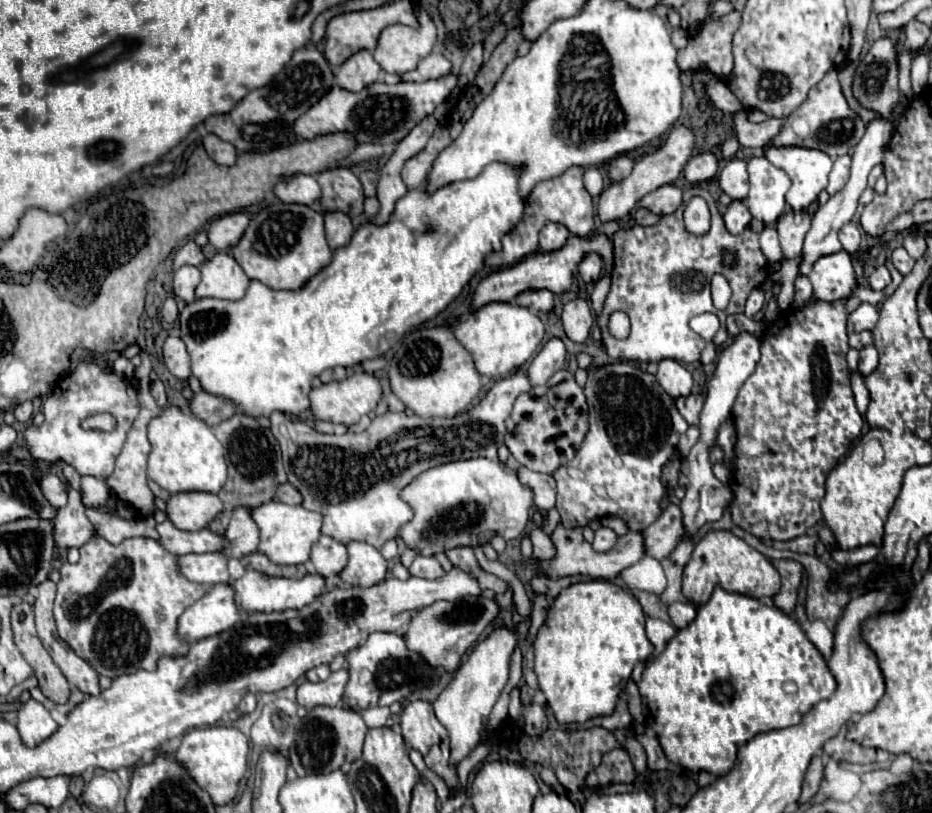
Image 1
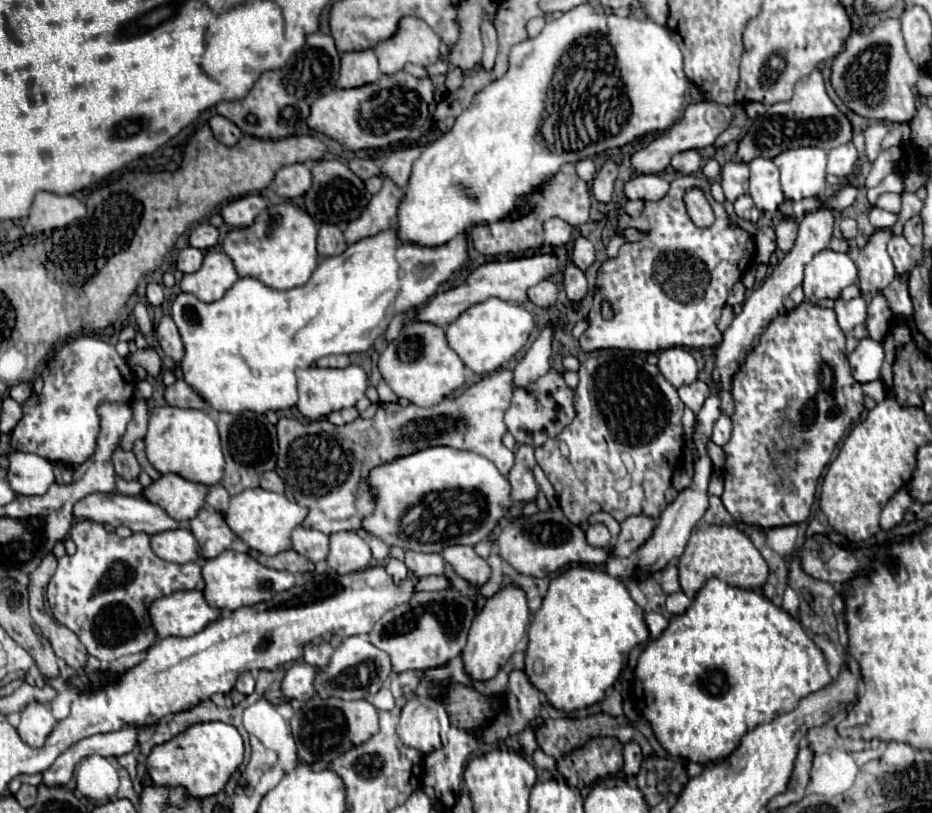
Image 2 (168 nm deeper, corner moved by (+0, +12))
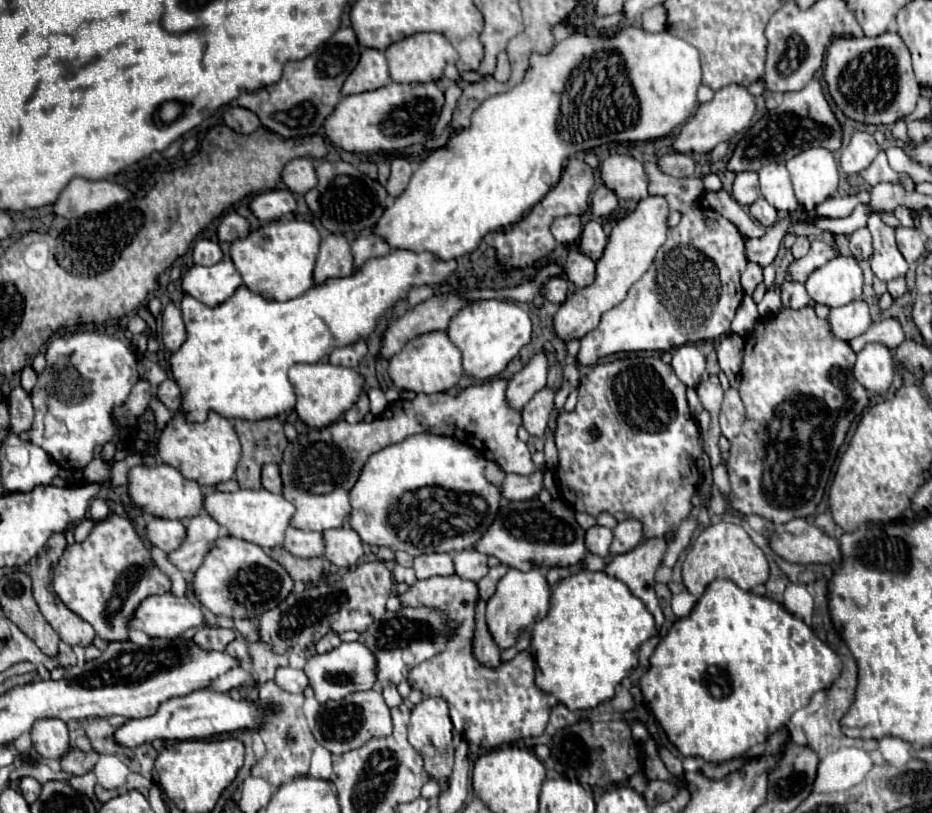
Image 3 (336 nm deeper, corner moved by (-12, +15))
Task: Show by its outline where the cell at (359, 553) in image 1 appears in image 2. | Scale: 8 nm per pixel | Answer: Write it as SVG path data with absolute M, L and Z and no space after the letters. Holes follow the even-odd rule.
M337 532L331 534L329 538L331 544L329 544L327 564L337 574L349 574L369 566L373 554L369 544L361 536L357 536L355 532Z

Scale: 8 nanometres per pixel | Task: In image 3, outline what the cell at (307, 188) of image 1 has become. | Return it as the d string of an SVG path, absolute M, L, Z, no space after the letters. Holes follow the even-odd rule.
M307 157L289 161L283 167L281 179L287 185L287 189L291 189L293 193L307 193L309 189L313 189L317 185L317 175L315 175L313 161L307 159Z

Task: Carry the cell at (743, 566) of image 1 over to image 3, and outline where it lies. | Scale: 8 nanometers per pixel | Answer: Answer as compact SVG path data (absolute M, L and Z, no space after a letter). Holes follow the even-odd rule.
M721 521L717 525L705 527L699 533L699 537L695 539L695 543L691 545L691 549L687 553L687 559L685 559L681 571L683 571L683 583L685 583L687 591L693 593L695 597L701 597L701 593L713 579L729 579L743 591L751 591L753 587L767 581L769 563L767 563L763 551L751 541L751 537L745 533L745 529L741 525Z

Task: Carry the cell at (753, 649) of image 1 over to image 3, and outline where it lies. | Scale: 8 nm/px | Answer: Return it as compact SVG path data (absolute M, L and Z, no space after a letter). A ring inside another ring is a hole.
M715 579L707 585L693 611L677 619L655 647L649 663L649 671L639 679L645 705L681 755L701 757L709 763L741 757L753 745L767 741L771 733L779 731L795 711L803 709L817 691L827 689L841 673L837 653L799 617L769 601L769 597L739 589L729 579Z

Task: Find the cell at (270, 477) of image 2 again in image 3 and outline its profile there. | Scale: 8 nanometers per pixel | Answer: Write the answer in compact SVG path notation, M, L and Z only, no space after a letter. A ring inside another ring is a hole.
M263 465L261 469L261 483L263 489L271 493L281 493L281 473L277 465Z

